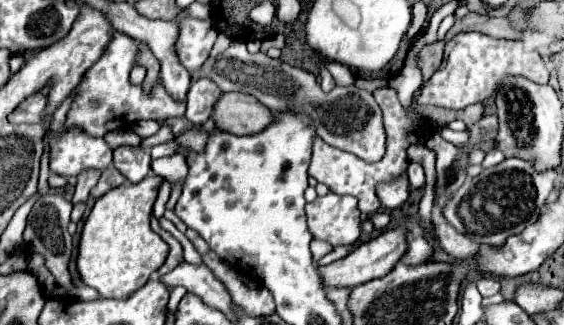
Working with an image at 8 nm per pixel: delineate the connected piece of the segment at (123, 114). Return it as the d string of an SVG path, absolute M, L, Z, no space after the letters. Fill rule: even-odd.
M114 31L110 45L104 49L100 61L96 61L82 77L76 89L76 97L66 115L66 127L78 127L94 137L104 137L108 131L116 131L140 119L166 119L184 115L186 103L172 101L162 85L156 85L154 93L144 95L142 87L136 87L128 81L128 75L134 67L136 49L138 47L134 39Z

